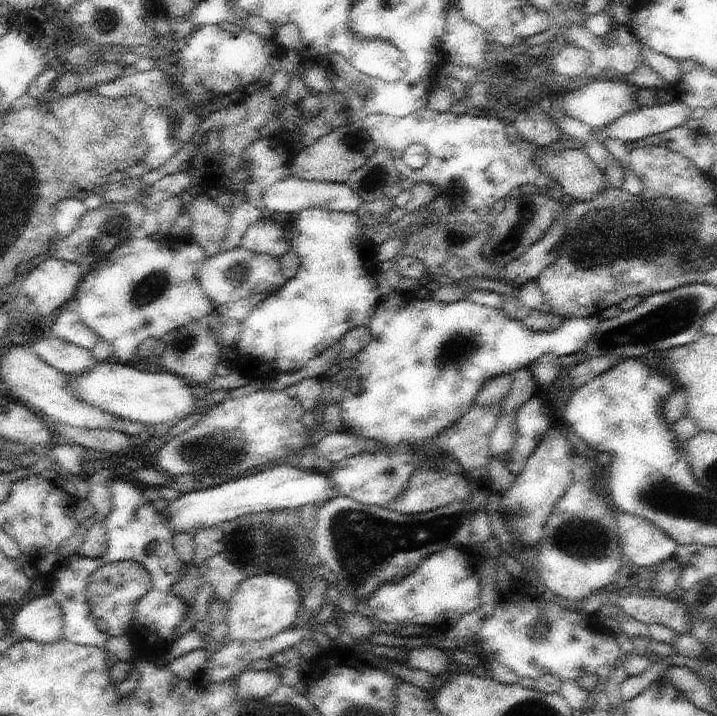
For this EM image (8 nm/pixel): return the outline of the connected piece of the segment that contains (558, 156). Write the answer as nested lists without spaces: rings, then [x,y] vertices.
[[[584,148],[563,149],[562,151],[545,151],[539,157],[541,168],[564,189],[564,193],[579,201],[592,201],[610,186],[606,174],[598,169],[589,153]]]

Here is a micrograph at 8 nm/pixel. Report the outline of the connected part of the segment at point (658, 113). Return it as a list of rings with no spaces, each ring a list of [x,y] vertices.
[[[681,101],[652,108],[639,106],[636,111],[621,115],[603,129],[593,129],[593,138],[602,142],[606,138],[623,142],[638,141],[683,126],[686,120],[692,120],[692,111],[692,108]]]

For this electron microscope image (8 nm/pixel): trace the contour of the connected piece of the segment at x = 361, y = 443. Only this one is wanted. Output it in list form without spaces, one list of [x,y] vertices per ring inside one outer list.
[[[332,433],[322,438],[318,444],[311,444],[316,448],[316,456],[330,460],[333,464],[337,464],[344,458],[353,456],[363,451],[377,451],[382,446],[378,445],[373,439],[365,437],[354,437],[348,433]]]

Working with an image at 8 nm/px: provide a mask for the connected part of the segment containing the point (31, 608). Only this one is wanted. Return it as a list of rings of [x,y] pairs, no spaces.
[[[48,591],[22,606],[9,622],[9,628],[18,638],[56,643],[63,639],[63,623],[62,610]]]

